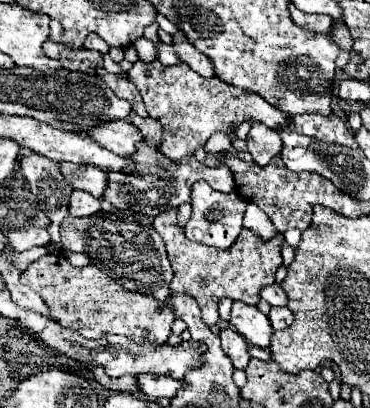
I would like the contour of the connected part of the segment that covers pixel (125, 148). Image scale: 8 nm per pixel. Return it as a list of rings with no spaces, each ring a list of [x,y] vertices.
[[[108,121],[92,127],[90,131],[86,131],[86,135],[120,157],[130,157],[132,153],[136,153],[136,143],[142,141],[140,131],[128,121]]]

